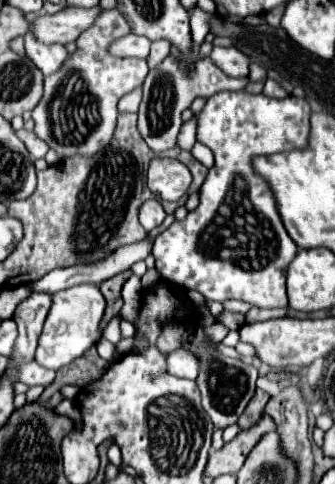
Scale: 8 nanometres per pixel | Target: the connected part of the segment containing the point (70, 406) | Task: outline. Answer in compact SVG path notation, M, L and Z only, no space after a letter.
M65 399L54 408L54 411L60 415L68 416L76 424L77 430L82 428L81 413L74 400Z

